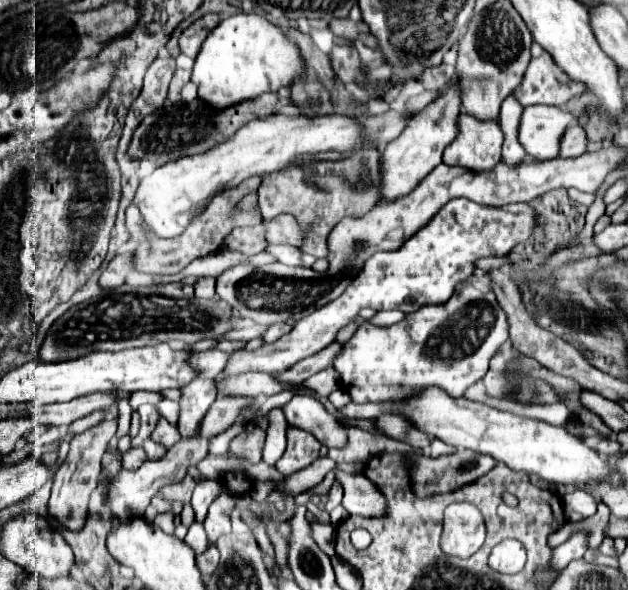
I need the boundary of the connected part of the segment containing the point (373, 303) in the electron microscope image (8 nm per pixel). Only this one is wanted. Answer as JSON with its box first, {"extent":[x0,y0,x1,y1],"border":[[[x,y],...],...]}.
{"extent":[222,199,538,375],"border":[[[452,199],[398,251],[376,253],[370,257],[362,273],[350,279],[350,285],[338,299],[300,319],[288,335],[252,353],[234,353],[222,375],[244,371],[286,371],[300,359],[306,359],[322,351],[326,345],[334,343],[338,331],[354,321],[366,307],[374,311],[400,309],[404,313],[414,313],[422,305],[444,303],[454,295],[456,285],[474,273],[474,263],[478,259],[508,255],[510,249],[514,249],[518,243],[528,241],[538,225],[538,213],[528,203],[490,207],[468,199]]]}

